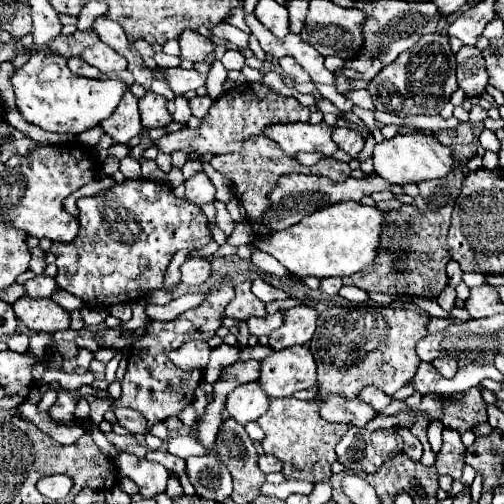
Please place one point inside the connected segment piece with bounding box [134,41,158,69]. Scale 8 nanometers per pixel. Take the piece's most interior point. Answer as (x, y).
(145, 49)

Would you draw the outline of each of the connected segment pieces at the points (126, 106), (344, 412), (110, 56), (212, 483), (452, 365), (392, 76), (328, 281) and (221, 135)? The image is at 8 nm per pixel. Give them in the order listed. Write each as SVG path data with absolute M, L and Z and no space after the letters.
M128 91L116 111L104 119L102 129L116 141L116 143L126 143L128 139L136 137L142 129L140 125L140 113L138 113L138 99Z
M332 395L324 401L320 415L332 423L352 423L356 427L364 427L378 413L370 405L364 405L364 401L360 401L360 399L344 401L342 397Z
M102 41L94 43L92 47L84 49L84 53L80 55L84 61L88 61L90 65L98 67L102 73L118 73L122 69L126 69L126 61L124 57L120 57L114 49L110 49L108 45L104 45Z
M188 457L186 459L186 471L190 477L190 483L196 489L196 495L224 503L232 497L232 477L230 471L224 467L224 463L216 457Z
M440 357L440 359L434 359L432 365L434 365L434 369L436 369L442 377L448 377L448 379L454 377L456 371L458 371L456 361L454 361L452 357Z
M428 33L408 51L400 53L396 61L386 65L366 87L374 99L374 107L396 117L408 115L438 115L448 103L450 95L458 89L456 83L456 57L450 49L448 37Z
M326 277L320 281L320 291L324 291L326 295L338 295L340 289L342 289L340 277Z
M242 83L240 87L226 91L222 97L218 97L214 101L208 115L202 119L200 129L196 129L196 131L180 129L176 133L170 133L170 135L164 135L164 137L152 141L152 145L160 153L168 153L168 155L172 155L174 151L184 151L186 155L198 155L198 157L204 157L206 153L222 155L222 153L240 151L242 143L248 137L264 133L264 129L268 125L294 123L294 121L306 123L308 119L310 119L310 109L300 105L294 97L278 95L264 83Z

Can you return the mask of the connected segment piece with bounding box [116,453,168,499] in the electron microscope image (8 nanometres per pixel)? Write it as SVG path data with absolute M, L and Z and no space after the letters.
M120 453L116 457L116 465L118 465L118 473L122 477L130 477L140 487L140 493L148 499L152 499L154 495L166 489L168 469L162 467L160 463L150 463L144 457Z

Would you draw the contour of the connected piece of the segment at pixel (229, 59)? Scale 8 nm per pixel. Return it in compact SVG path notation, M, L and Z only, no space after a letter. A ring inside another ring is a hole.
M228 49L220 61L222 61L222 65L224 65L228 71L232 71L232 69L242 69L242 65L244 65L244 55L242 55L240 51Z

